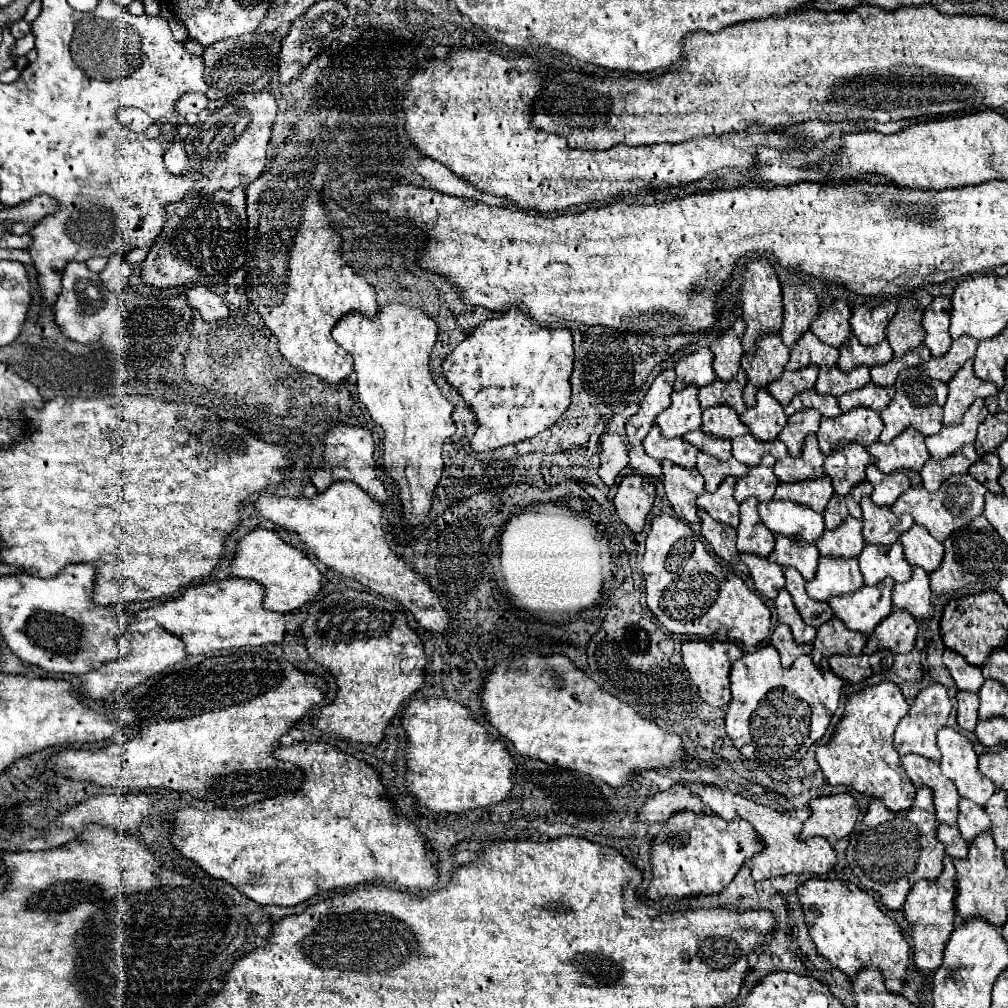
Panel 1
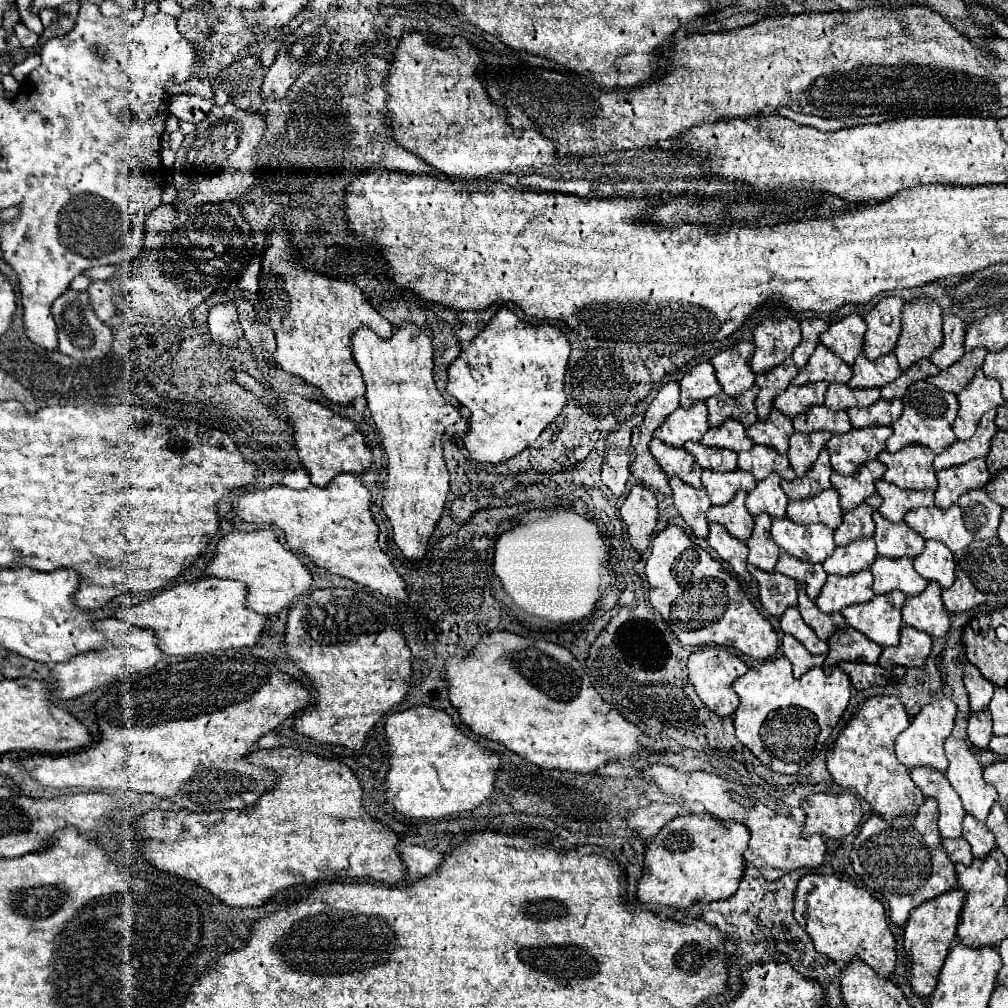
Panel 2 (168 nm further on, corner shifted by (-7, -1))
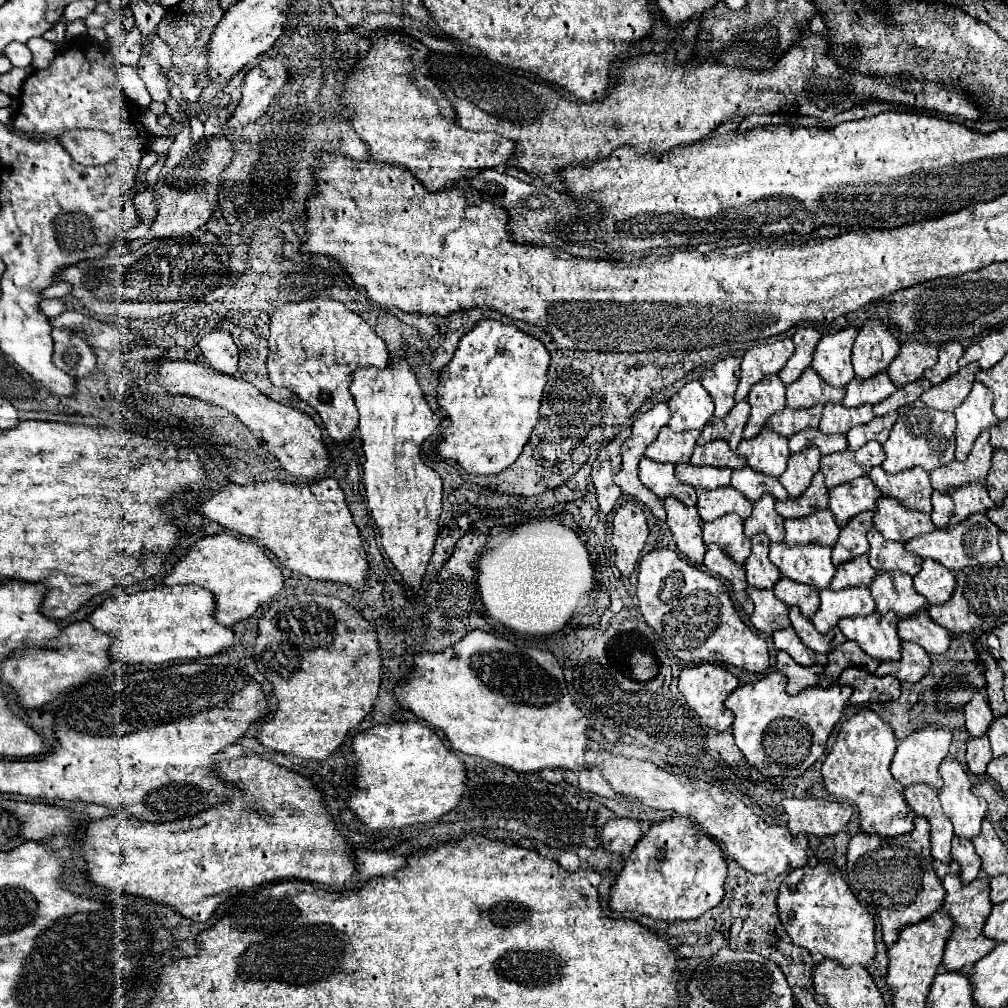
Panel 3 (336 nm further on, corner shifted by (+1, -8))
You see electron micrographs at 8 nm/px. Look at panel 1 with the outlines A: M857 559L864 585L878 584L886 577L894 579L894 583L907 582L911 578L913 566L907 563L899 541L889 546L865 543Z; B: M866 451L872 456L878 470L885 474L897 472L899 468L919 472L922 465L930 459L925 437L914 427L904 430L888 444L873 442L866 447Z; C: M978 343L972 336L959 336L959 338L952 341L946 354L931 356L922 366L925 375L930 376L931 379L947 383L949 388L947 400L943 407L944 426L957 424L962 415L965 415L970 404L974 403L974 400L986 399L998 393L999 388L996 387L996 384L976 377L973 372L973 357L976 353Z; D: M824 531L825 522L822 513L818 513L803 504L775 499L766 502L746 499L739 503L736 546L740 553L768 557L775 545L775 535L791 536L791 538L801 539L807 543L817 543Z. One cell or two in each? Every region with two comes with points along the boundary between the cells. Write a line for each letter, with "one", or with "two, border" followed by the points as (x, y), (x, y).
A: one
B: one
C: two, border (972, 359), (968, 359), (947, 383)
D: two, border (759, 502), (757, 506), (759, 518), (775, 534)

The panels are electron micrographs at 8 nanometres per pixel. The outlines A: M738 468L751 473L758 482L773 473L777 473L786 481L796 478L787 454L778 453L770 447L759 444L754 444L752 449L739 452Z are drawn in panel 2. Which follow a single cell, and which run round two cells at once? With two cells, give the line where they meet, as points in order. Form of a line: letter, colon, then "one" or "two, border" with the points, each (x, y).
A: one

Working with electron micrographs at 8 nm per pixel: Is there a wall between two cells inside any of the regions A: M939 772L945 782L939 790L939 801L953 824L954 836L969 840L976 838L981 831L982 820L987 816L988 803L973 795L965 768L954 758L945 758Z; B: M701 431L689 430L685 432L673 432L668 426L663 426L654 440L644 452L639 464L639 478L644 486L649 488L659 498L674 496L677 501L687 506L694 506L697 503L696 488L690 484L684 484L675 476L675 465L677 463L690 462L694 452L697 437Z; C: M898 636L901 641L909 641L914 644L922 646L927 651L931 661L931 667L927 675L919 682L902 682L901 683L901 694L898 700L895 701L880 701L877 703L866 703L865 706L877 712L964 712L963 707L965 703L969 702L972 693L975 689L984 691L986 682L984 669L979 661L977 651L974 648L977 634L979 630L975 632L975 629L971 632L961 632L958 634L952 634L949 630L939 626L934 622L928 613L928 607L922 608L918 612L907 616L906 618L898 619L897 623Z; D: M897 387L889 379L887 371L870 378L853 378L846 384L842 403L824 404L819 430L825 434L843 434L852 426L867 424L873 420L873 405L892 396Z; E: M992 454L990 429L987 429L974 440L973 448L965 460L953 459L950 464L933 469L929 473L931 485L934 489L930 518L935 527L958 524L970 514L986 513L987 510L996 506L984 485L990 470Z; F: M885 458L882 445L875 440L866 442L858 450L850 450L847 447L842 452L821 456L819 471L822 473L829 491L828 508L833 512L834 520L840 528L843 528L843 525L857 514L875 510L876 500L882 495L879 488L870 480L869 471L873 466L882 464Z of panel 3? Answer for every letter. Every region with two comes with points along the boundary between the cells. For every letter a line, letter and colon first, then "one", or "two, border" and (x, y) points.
A: one
B: two, border (643, 455), (656, 461), (670, 462), (674, 465)
C: two, border (952, 634), (945, 651), (930, 655)
D: two, border (842, 403), (844, 407), (852, 407), (862, 403), (870, 403), (872, 405)
E: two, border (983, 483), (974, 480), (954, 487), (946, 487), (943, 490), (934, 490)
F: two, border (868, 475), (858, 475), (849, 481), (838, 483), (828, 489)

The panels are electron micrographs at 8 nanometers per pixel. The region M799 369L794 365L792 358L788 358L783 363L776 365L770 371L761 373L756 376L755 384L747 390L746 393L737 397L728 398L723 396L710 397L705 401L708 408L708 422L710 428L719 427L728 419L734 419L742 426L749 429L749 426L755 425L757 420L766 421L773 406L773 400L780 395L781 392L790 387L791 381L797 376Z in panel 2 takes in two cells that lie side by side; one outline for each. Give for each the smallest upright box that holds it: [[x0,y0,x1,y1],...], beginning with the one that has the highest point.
[[754,358,798,421],[704,384,759,430]]

